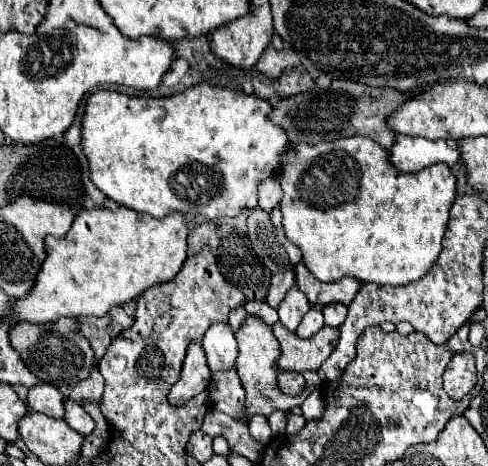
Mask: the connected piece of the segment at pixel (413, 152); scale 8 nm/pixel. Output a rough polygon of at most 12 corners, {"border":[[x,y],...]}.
{"border":[[397,135],[395,169],[413,173],[433,163],[459,163],[457,141]]}

